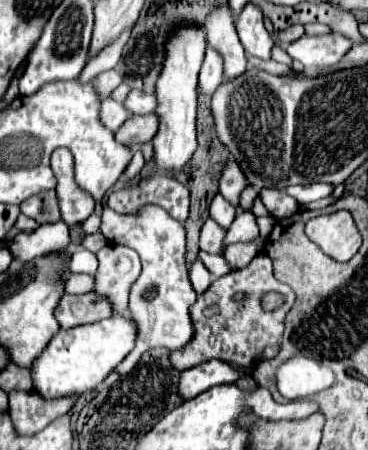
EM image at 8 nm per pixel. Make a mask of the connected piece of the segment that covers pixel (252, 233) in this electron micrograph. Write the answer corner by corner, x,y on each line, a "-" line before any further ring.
244,211
242,215
238,215
238,217
232,221
230,231
226,231
226,237
224,237
220,255
224,253
224,247
230,245
230,243
236,243
236,241
254,241
254,239
258,239
256,217
254,217
250,211

